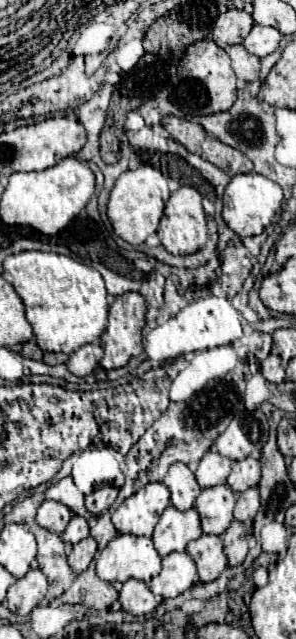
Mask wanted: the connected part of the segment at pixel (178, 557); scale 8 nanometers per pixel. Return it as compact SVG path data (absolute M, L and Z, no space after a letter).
M187 551L183 553L169 553L163 557L163 569L161 573L149 583L149 589L163 599L177 597L189 587L199 583L197 567Z

